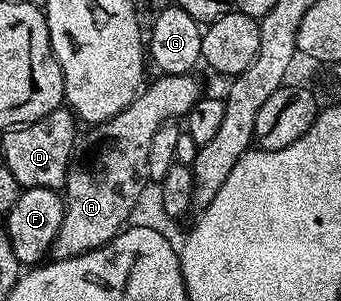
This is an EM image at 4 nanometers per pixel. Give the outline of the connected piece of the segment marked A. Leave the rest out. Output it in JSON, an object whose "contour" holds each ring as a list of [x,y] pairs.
{"contour":[[[193,74],[158,75],[158,80],[154,84],[146,83],[119,114],[92,125],[86,136],[84,133],[85,153],[70,163],[63,185],[65,213],[63,226],[59,226],[59,234],[55,234],[52,259],[66,260],[102,248],[130,223],[129,215],[150,183],[147,154],[151,150],[151,138],[155,138],[155,130],[159,130],[161,124],[184,118],[193,103],[201,99],[203,89],[195,77]]]}

